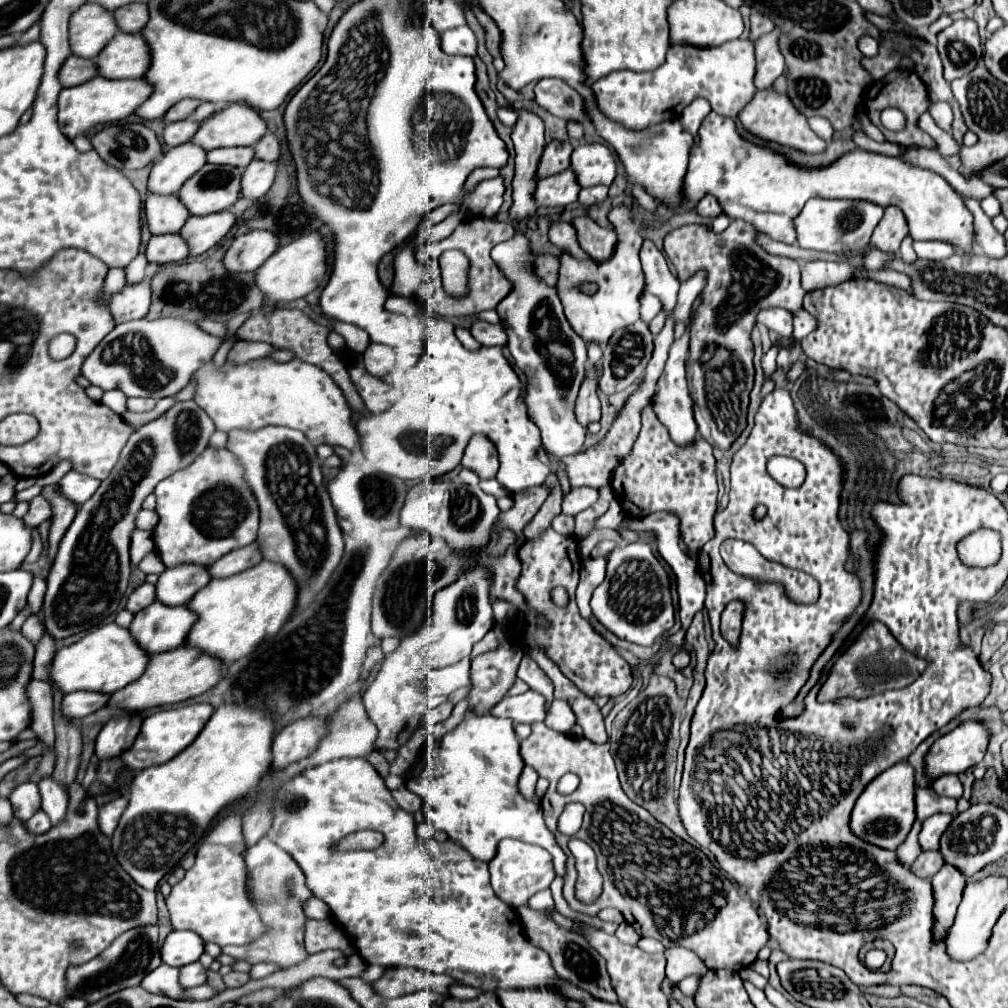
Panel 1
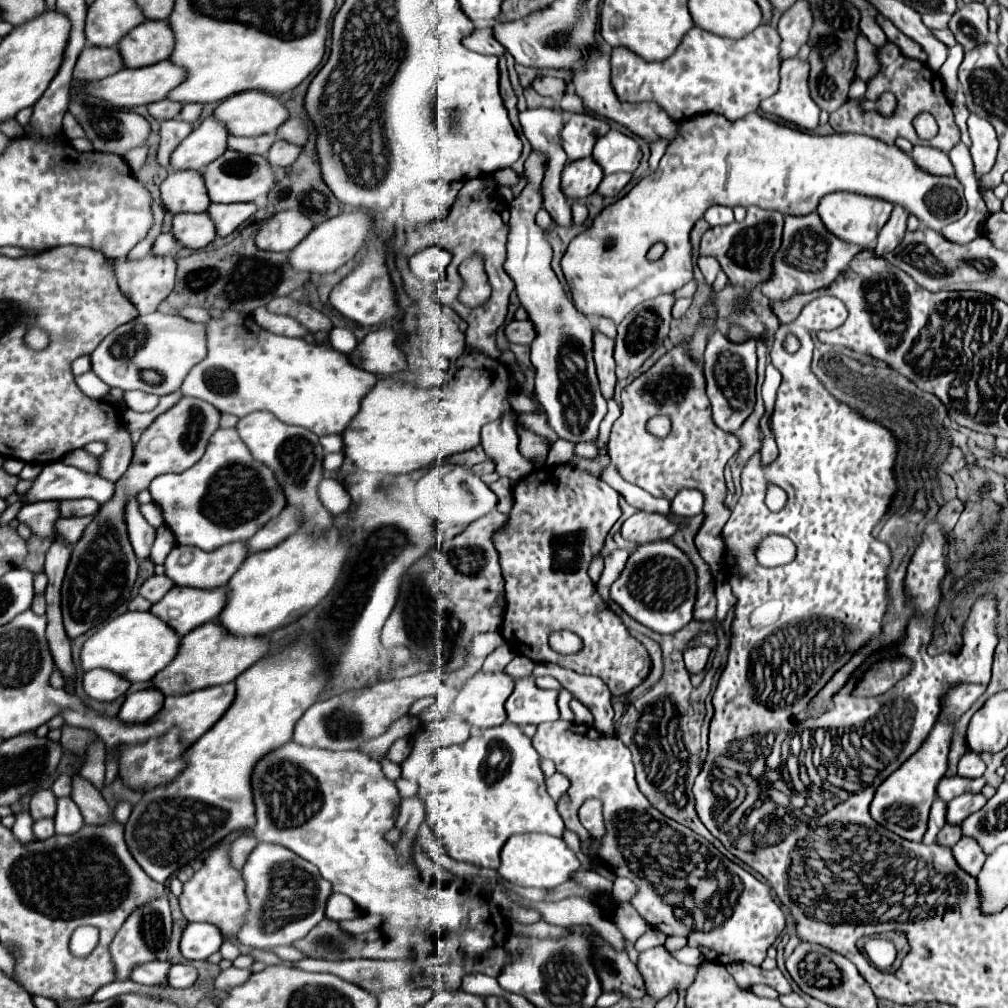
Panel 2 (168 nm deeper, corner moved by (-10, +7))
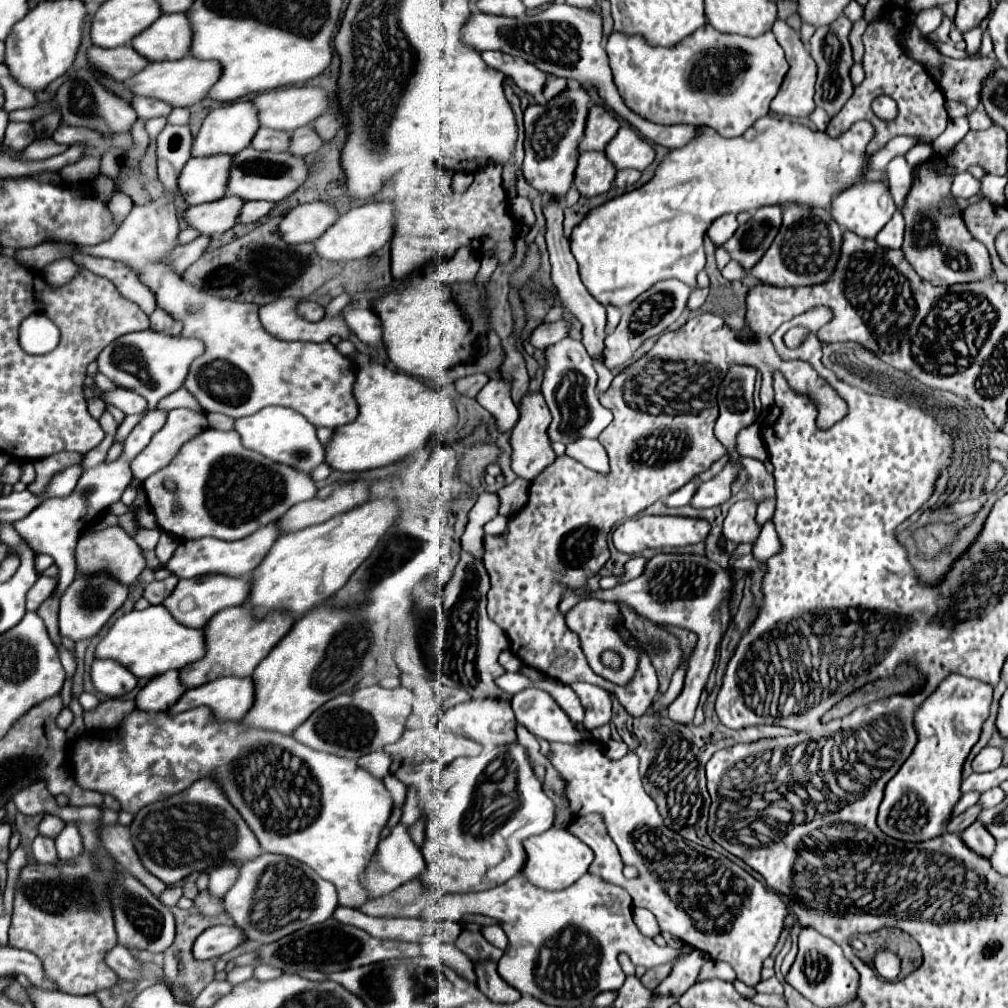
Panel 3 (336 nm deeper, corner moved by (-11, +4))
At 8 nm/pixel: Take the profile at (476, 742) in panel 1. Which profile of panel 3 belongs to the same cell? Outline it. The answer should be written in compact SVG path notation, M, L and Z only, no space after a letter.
M509 744L505 748L485 748L477 758L457 758L447 770L445 770L445 776L439 784L439 788L429 796L427 800L427 836L425 836L425 842L421 846L421 852L425 856L425 862L427 862L427 870L417 878L429 894L453 894L453 892L481 892L481 890L489 890L489 888L495 888L499 884L503 884L505 880L517 876L523 872L525 868L525 862L527 862L527 854L525 854L525 848L523 848L523 842L529 838L529 836L535 836L535 834L541 834L545 830L551 828L553 824L553 802L541 792L541 782L537 780L537 776L533 774L533 768L531 768L531 762L527 758L527 752L521 744Z

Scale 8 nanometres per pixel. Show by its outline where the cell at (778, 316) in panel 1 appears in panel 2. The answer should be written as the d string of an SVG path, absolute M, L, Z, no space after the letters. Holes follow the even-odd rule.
M810 213L808 217L786 217L782 247L776 253L776 277L772 277L772 281L766 281L760 287L760 291L770 301L786 301L798 293L818 291L824 287L824 283L832 283L862 251L868 251L868 247L848 245L832 237L832 233L828 233L824 225L820 225L820 217L816 217L816 213ZM800 267L816 267L816 269L800 269Z

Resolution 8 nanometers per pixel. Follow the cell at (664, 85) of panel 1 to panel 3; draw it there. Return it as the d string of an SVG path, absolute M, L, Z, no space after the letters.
M711 24L697 28L685 40L669 48L651 46L643 36L613 32L607 40L607 56L617 92L629 110L655 124L707 126L725 138L741 136L749 126L753 126L755 120L763 118L769 112L769 104L775 98L789 68L783 48L777 44L771 32L751 38L739 34L723 34Z

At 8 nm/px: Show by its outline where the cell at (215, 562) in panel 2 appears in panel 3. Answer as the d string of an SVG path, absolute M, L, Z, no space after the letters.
M271 522L265 528L259 528L255 534L239 540L239 542L221 542L217 538L201 538L201 540L185 540L175 550L173 558L167 562L167 570L179 578L197 578L203 574L227 574L227 576L247 576L251 574L261 560L267 556L275 540L279 538L279 524Z

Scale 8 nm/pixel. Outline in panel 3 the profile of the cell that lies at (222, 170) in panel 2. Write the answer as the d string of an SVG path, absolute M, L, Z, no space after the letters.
M245 148L239 154L235 154L227 194L241 196L243 200L279 202L291 196L307 178L309 178L309 164L301 156L293 156L291 152L259 152L255 148Z

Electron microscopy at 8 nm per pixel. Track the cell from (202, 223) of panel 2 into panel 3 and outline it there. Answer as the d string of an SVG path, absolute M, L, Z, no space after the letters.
M223 196L221 200L191 206L185 212L187 224L205 236L219 236L237 224L245 200L237 196Z

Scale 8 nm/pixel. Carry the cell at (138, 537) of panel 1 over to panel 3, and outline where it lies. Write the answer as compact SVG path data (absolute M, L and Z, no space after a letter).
M141 528L141 532L135 536L135 540L147 552L147 550L153 550L157 546L159 536L161 536L161 530L145 530L145 528Z

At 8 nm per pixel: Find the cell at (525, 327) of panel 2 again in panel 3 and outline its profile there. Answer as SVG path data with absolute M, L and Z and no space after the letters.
M559 320L559 322L551 322L551 324L543 324L539 326L533 336L531 342L537 348L549 348L557 342L561 342L563 338L567 338L571 332L571 322L569 320Z

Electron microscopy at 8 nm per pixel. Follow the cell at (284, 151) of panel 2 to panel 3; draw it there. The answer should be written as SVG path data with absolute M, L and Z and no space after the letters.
M311 124L305 128L297 128L297 132L293 132L291 136L293 136L293 144L289 146L289 150L295 156L307 156L311 152L317 152L325 144L325 140L315 132Z

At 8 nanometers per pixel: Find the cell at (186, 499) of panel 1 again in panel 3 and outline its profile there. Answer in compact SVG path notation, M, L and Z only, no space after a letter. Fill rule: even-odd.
M207 428L201 436L183 444L171 464L149 476L143 488L157 524L179 540L205 536L219 540L247 538L259 526L279 520L293 504L305 502L317 492L307 474L247 450L235 430L225 432L213 428ZM165 478L177 482L175 492L163 488Z

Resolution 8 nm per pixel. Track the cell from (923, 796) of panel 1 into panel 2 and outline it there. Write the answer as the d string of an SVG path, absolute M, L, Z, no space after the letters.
M944 777L936 787L936 797L942 801L950 801L960 793L980 793L984 787L984 779L964 779L964 777Z

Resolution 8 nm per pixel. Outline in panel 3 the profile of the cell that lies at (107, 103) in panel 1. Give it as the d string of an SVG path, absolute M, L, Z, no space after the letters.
M185 56L175 62L151 62L149 68L141 70L137 76L129 78L125 84L129 86L131 94L149 96L163 100L171 106L193 106L207 98L209 90L215 86L215 82L221 78L223 68L217 60L199 60L195 56Z

